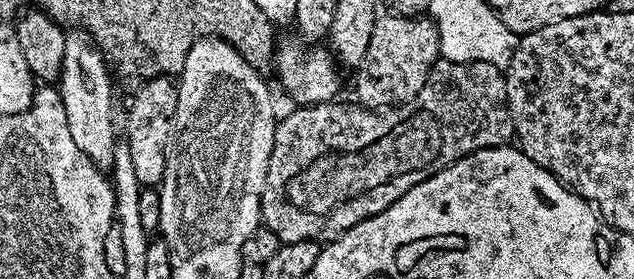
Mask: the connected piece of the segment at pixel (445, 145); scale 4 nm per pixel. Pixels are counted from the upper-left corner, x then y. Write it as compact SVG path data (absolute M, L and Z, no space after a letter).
M439 59L435 61L430 73L426 76L424 87L413 97L407 97L405 101L387 107L381 111L371 111L362 108L357 103L341 105L341 100L325 101L323 105L304 105L295 108L295 113L290 113L286 118L277 122L274 131L274 150L270 156L270 166L266 172L266 185L262 188L262 221L284 243L298 243L300 241L312 241L312 229L318 219L318 242L329 243L338 238L341 233L346 233L356 223L384 211L392 203L399 201L412 187L424 183L432 175L436 175L440 170L447 169L454 161L459 161L461 157L466 157L470 153L475 153L481 149L497 149L506 147L515 140L514 120L508 107L506 98L506 74L492 63L483 61L447 61Z

